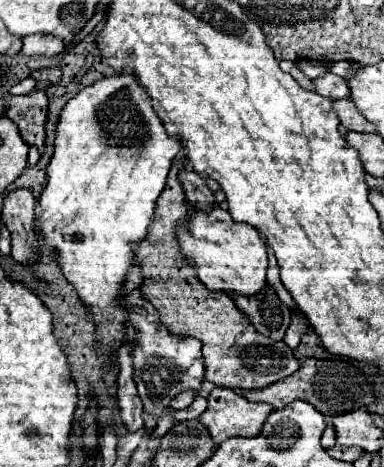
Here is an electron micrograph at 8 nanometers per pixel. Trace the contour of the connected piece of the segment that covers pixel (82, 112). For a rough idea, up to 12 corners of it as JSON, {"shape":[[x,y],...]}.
{"shape":[[135,73],[61,111],[43,243],[97,325],[121,287],[179,137]]}

